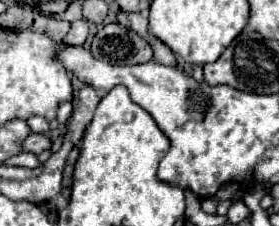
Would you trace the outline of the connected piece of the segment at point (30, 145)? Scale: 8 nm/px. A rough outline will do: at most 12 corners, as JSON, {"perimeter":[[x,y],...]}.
{"perimeter":[[29,134],[21,150],[41,154],[51,148],[45,134]]}

